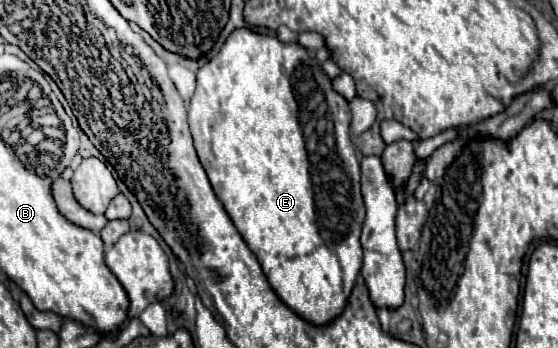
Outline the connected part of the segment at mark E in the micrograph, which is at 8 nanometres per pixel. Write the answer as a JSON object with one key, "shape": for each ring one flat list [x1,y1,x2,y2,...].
{"shape":[[249,28,233,30,227,36,221,50,217,52,217,56,211,58,205,66,201,66,197,70,197,88,195,88,195,94,189,104,189,128,191,128,193,140,195,140,197,156,209,176,209,182,211,182,217,198,225,206,227,214,231,216,235,228,239,230,239,234,243,236,243,240,247,242,251,252,257,256,257,260,259,260,269,284,277,292,277,296,291,310,295,310,305,320,317,324,317,326,329,324,333,318,337,318,341,314,341,310,345,308,345,302,351,294,351,288,359,276,361,260,363,260,359,236,361,236,361,226,365,220,365,206,363,206,363,196,361,196,361,188,359,188,359,160,355,156,355,148,349,138,349,122,351,122,349,102,333,90,329,76,323,72,323,68,319,70,319,64,317,64,317,78,315,78,315,60,307,48,299,46,297,42,291,42,291,44,279,42,277,38,271,38,267,34,257,34]]}

